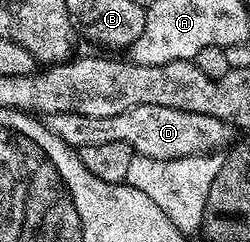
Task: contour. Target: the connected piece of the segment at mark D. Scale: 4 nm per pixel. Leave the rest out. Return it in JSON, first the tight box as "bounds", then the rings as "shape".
{"bounds":[42,105,234,160],"shape":[[[139,105],[130,107],[130,111],[122,111],[122,115],[101,117],[50,113],[42,122],[71,149],[78,151],[82,147],[94,147],[101,143],[126,143],[133,154],[152,160],[174,160],[184,156],[216,153],[231,146],[234,140],[234,130],[225,121],[214,119],[210,115],[198,115],[198,111],[178,111],[178,107]]]}

